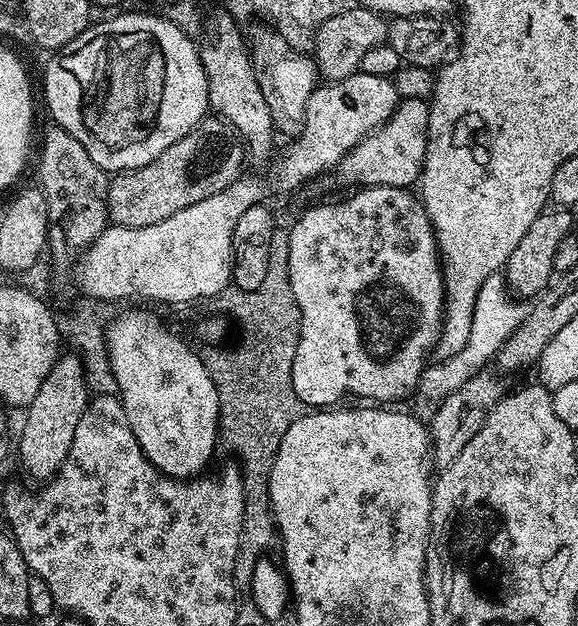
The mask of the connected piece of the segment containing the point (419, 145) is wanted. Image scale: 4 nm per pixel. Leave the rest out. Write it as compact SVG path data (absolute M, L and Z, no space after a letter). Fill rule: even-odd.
M403 98L384 125L379 125L370 136L363 137L340 160L338 174L341 179L351 187L389 185L403 189L415 186L424 171L424 156L428 146L428 107L429 102L425 98Z

